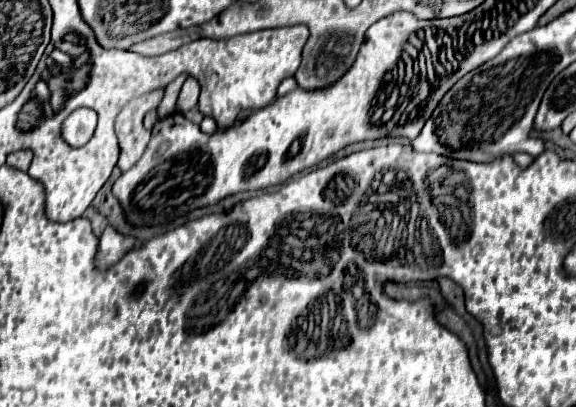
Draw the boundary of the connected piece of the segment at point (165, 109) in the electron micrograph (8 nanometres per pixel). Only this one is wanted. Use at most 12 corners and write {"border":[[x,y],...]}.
{"border":[[186,73],[178,75],[166,87],[164,99],[158,107],[158,115],[166,117],[176,111],[180,87]]}

